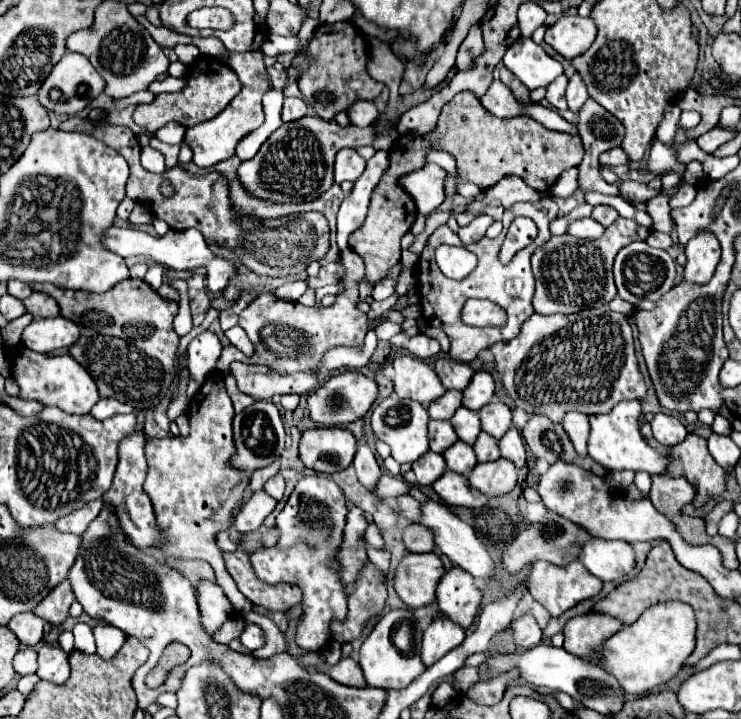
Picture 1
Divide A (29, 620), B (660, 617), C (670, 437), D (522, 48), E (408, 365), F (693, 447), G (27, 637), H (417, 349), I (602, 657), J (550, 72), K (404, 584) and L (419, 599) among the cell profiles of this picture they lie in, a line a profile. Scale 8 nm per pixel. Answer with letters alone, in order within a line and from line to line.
A G
B I
C
D J
E
F
H
K L

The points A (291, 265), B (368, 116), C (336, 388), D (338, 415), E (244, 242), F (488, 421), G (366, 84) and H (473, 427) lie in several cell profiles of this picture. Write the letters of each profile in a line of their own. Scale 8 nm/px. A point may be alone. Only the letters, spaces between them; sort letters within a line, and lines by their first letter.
A E
B
C D
F
G
H

